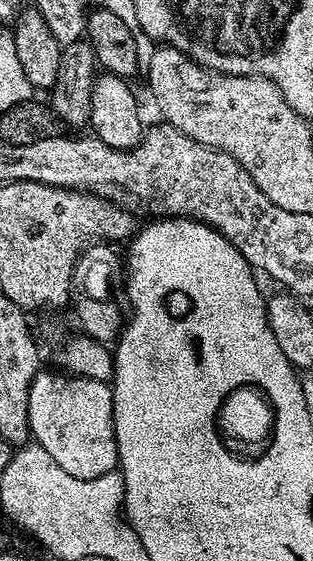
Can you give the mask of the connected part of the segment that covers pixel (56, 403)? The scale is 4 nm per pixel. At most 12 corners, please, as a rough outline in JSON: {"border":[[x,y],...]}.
{"border":[[36,372],[32,438],[71,477],[118,466],[111,386]]}

